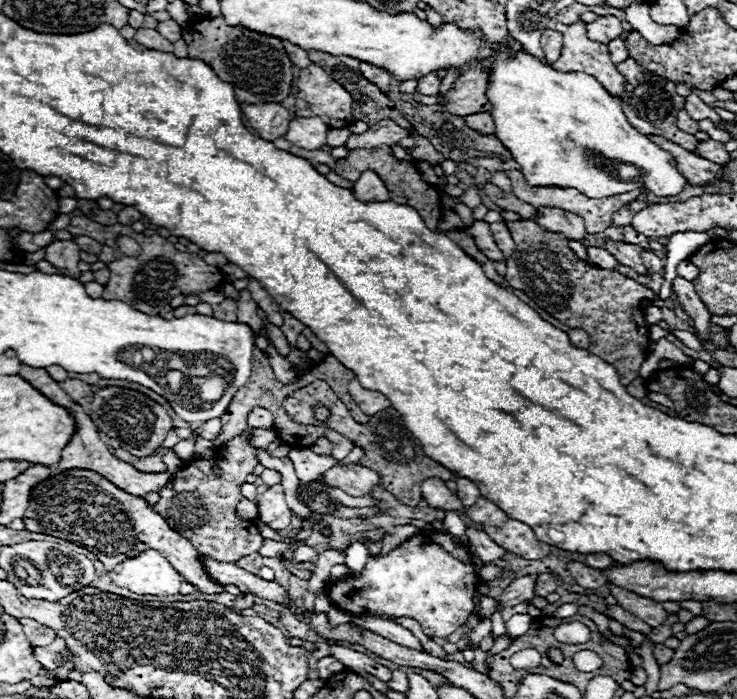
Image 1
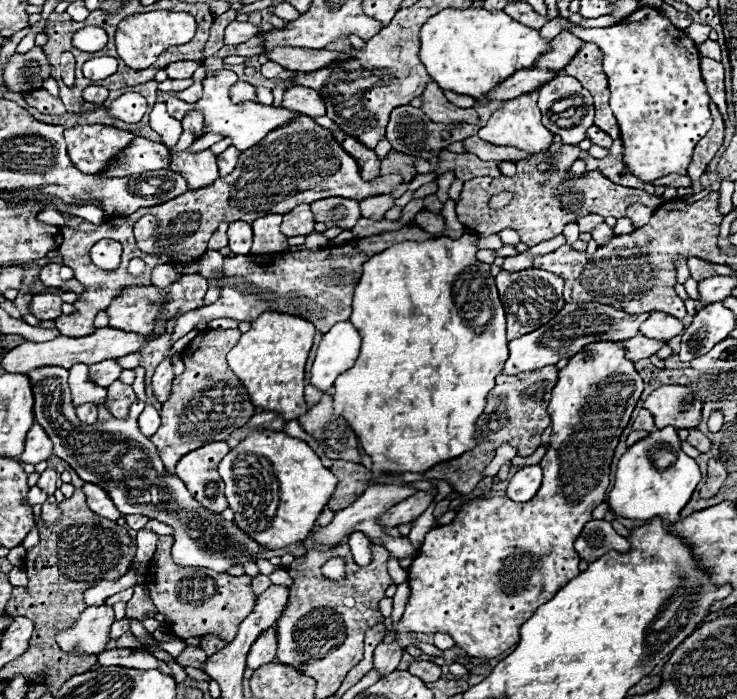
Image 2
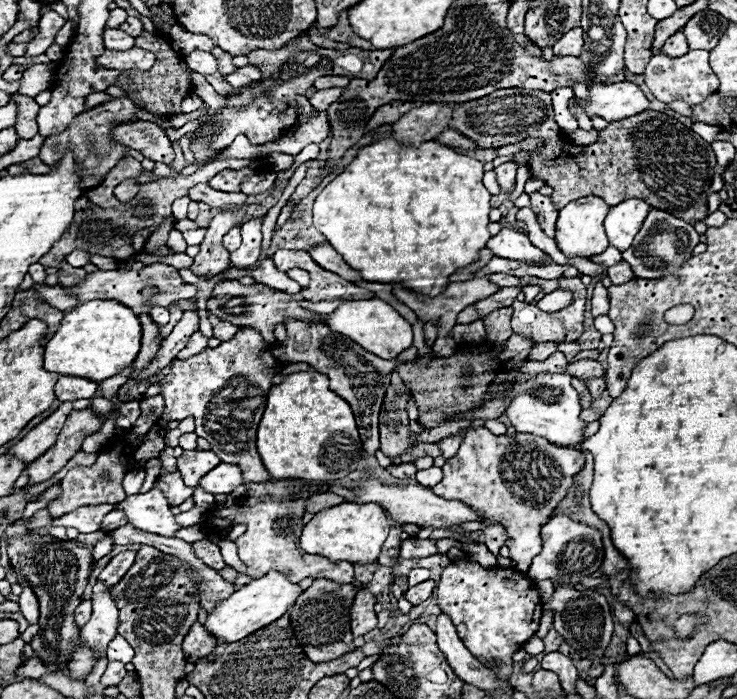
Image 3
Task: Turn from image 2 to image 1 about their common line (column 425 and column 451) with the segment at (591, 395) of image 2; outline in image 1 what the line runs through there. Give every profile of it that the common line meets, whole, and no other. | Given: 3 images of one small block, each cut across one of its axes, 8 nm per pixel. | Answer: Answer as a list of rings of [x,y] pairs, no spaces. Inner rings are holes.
[[[420,530],[388,556],[372,556],[360,576],[328,584],[326,592],[334,604],[354,614],[378,612],[384,616],[410,616],[420,622],[426,636],[448,636],[464,626],[474,610],[472,596],[478,588],[478,574],[466,546],[456,544],[448,534]]]

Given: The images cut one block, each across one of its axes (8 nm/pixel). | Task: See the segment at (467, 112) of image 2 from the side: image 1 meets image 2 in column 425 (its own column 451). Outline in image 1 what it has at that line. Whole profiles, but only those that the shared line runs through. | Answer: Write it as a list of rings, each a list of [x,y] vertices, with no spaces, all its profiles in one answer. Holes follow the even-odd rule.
[[[488,58],[472,66],[470,72],[466,72],[464,76],[460,76],[454,88],[444,96],[446,102],[442,106],[458,116],[488,112],[492,108],[492,102],[486,98],[486,88],[488,88],[492,62],[494,60]]]

